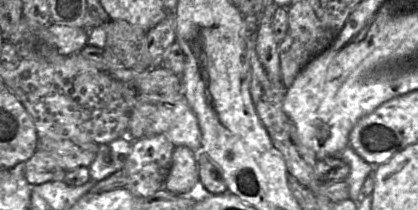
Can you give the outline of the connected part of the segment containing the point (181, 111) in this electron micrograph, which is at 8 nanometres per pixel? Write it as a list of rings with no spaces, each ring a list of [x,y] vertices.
[[[182,97],[174,104],[156,104],[155,111],[151,115],[148,135],[164,134],[177,147],[185,146],[194,152],[201,151],[201,131],[197,117],[191,109],[186,97]]]

